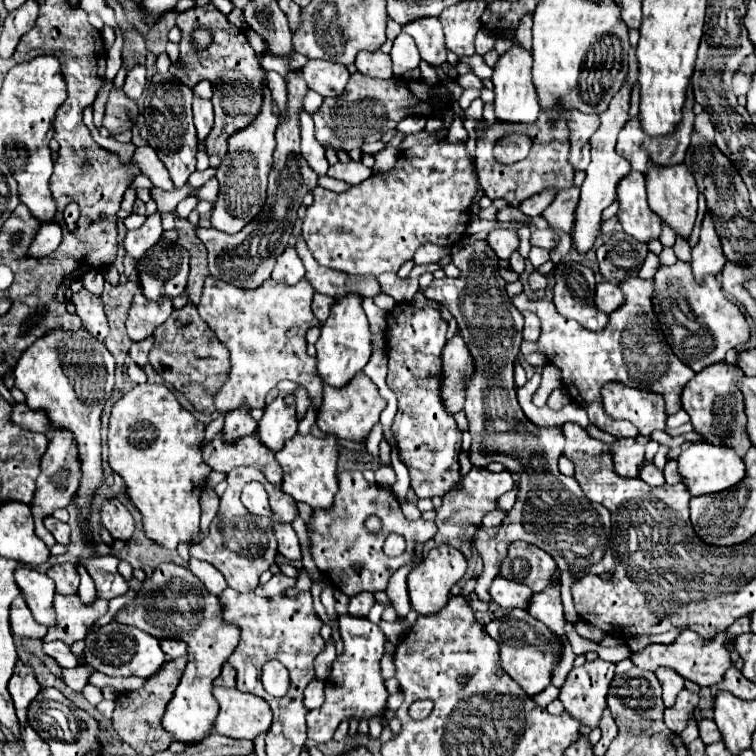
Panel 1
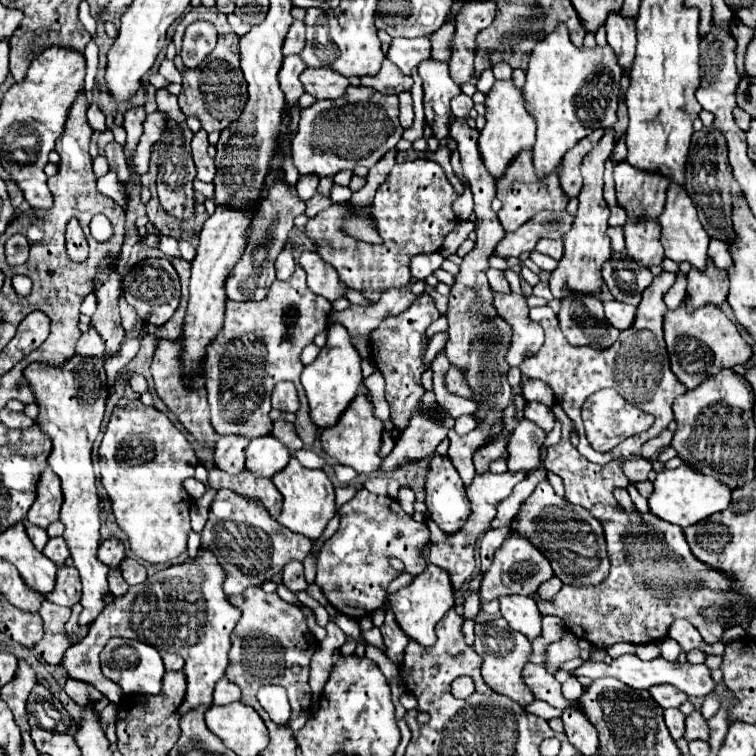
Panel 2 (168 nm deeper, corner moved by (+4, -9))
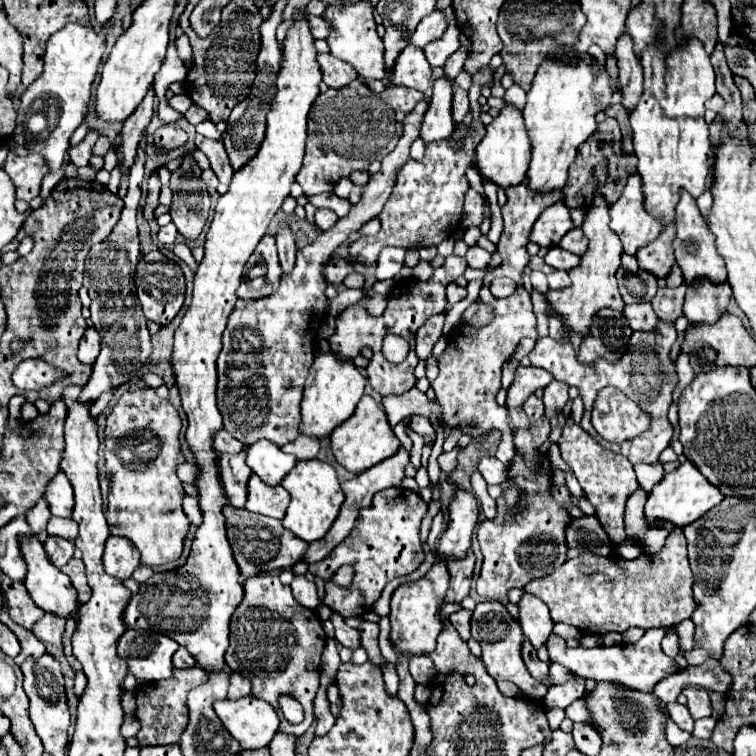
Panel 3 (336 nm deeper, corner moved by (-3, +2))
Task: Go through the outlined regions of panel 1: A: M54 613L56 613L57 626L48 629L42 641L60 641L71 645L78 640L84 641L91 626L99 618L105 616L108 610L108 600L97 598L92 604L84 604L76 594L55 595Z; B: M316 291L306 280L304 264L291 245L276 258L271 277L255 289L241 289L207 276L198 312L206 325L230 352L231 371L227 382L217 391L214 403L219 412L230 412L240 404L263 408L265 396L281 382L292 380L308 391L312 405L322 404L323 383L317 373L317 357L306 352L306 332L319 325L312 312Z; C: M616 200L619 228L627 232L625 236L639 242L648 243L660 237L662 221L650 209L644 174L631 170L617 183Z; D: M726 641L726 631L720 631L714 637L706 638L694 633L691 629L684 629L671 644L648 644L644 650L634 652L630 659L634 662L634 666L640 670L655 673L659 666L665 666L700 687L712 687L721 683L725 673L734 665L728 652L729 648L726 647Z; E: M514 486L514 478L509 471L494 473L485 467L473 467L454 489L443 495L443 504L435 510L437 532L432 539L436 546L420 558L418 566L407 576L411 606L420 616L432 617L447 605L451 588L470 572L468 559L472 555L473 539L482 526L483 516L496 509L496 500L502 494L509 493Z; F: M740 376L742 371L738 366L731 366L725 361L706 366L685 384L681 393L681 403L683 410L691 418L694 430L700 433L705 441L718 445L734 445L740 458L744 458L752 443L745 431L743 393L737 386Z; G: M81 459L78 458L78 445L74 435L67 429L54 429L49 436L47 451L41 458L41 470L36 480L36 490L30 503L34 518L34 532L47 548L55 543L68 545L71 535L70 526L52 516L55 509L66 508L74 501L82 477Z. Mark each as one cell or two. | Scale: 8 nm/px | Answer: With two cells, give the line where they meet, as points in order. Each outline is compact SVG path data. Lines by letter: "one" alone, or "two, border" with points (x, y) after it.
A: one
B: two, border (270, 278), (289, 285), (303, 277), (305, 278)
C: one
D: one
E: two, border (436, 545), (444, 542), (450, 544), (467, 559)
F: one
G: two, border (51, 516), (48, 515), (43, 520), (43, 525), (57, 541)

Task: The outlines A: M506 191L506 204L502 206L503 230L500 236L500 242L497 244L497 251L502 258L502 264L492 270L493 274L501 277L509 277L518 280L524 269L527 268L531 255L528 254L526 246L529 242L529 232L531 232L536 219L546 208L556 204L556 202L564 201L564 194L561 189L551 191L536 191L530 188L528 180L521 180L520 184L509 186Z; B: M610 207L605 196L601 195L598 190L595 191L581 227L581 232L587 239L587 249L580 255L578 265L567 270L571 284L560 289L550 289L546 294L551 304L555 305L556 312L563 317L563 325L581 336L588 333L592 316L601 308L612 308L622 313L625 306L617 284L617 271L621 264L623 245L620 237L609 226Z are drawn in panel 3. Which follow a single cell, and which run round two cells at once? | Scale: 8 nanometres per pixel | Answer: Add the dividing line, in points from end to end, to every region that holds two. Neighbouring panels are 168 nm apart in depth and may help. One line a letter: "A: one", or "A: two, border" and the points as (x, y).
A: one
B: one

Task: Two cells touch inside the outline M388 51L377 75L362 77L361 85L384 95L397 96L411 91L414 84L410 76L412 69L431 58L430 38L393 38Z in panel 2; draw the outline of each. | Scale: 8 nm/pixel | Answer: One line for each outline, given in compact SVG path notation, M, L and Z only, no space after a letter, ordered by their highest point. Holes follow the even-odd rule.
M419 36L416 38L393 38L389 43L386 54L404 75L410 75L415 66L431 58L432 43L430 38Z
M388 58L382 61L382 67L377 75L366 76L360 79L361 85L379 91L384 95L399 95L411 91L413 77L404 73Z

